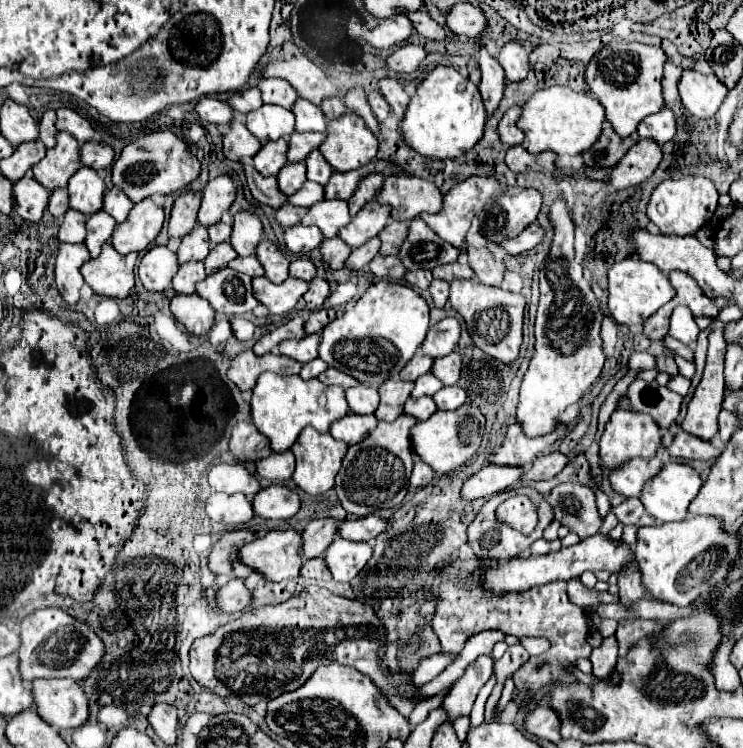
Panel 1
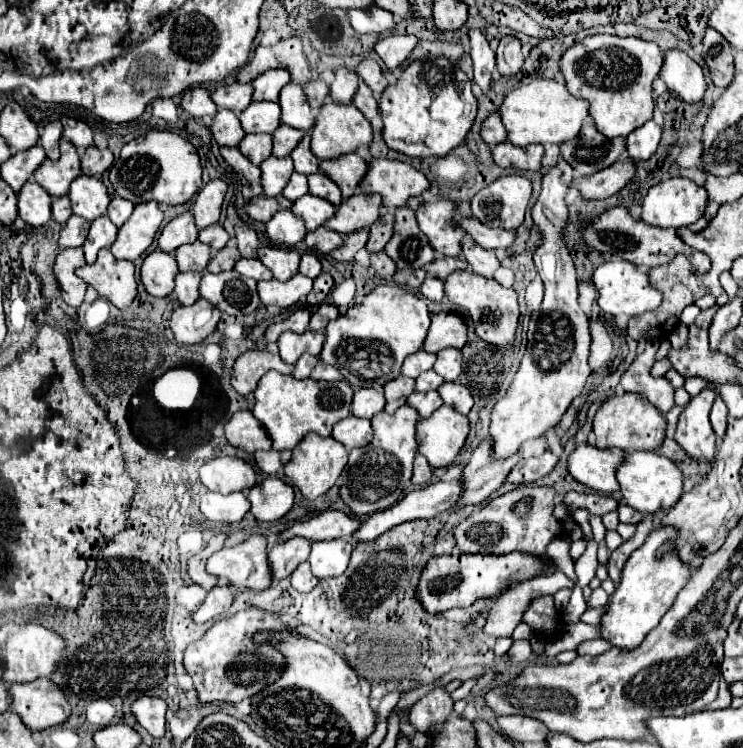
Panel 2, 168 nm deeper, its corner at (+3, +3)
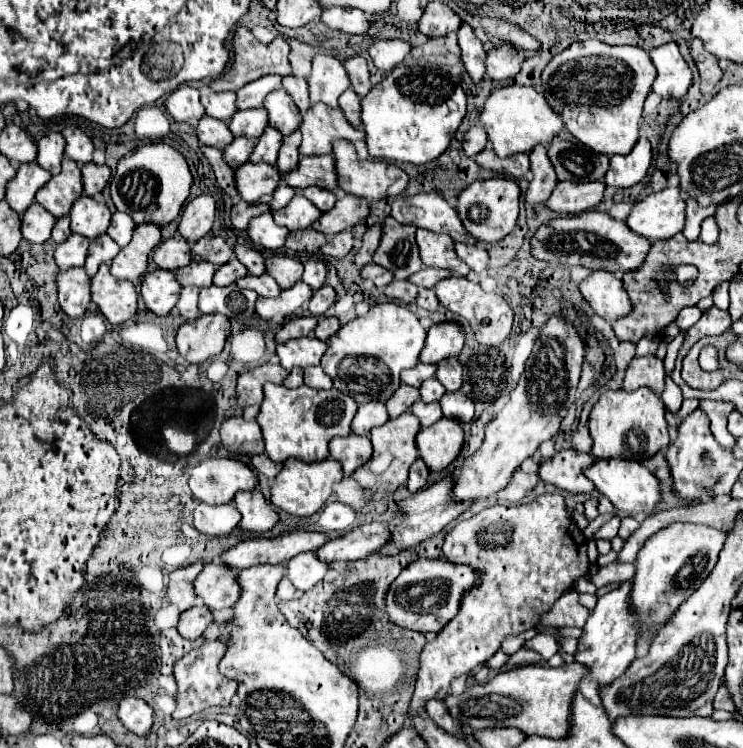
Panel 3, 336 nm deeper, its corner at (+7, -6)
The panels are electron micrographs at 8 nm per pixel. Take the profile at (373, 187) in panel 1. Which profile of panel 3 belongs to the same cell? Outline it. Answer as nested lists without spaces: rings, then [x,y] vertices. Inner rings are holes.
[[[334,155],[302,157],[298,169],[286,173],[284,181],[296,189],[306,189],[310,185],[316,185],[316,187],[322,187],[322,189],[334,193],[338,189],[336,159],[334,159]]]

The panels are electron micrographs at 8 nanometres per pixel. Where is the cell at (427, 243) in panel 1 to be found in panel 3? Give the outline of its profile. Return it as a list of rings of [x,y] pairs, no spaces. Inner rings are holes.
[[[394,217],[384,219],[382,243],[374,253],[374,263],[392,271],[394,279],[408,279],[422,269],[414,233],[416,227],[402,225]]]

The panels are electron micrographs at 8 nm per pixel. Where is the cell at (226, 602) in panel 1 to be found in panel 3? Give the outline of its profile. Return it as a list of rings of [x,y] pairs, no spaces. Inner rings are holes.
[[[194,605],[180,615],[178,633],[184,639],[198,639],[212,621],[214,621],[214,617],[206,605]]]

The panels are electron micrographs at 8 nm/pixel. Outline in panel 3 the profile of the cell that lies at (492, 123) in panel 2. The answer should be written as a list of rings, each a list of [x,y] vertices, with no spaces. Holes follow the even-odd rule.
[[[474,125],[464,137],[464,153],[468,157],[476,157],[488,145],[490,143],[488,143],[488,137],[486,137],[486,129],[482,125]]]

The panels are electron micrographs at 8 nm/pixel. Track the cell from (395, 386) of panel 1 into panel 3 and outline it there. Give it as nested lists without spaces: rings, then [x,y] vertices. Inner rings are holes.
[[[400,385],[398,391],[386,401],[386,409],[388,409],[390,419],[394,419],[394,417],[406,413],[418,397],[420,397],[420,395],[418,395],[418,389],[408,387],[408,385]]]

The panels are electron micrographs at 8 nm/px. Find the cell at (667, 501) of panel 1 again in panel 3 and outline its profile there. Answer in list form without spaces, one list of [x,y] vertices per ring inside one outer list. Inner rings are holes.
[[[598,459],[590,469],[586,469],[586,477],[596,485],[596,489],[606,495],[616,509],[626,515],[652,515],[658,501],[662,499],[660,481],[654,473],[650,473],[642,463],[630,459]]]

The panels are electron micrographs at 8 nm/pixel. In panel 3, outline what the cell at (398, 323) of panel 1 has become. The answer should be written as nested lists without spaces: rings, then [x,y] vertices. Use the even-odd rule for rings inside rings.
[[[394,301],[376,303],[364,317],[356,317],[342,325],[338,329],[338,337],[332,335],[328,339],[328,349],[322,357],[320,367],[332,377],[334,387],[350,395],[356,403],[386,403],[400,385],[402,369],[410,369],[418,363],[418,355],[424,347],[424,341],[426,331],[410,309]]]

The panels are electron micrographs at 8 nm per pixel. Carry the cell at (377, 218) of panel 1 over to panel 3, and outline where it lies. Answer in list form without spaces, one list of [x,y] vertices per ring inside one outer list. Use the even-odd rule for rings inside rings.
[[[344,195],[336,201],[334,209],[328,213],[322,213],[322,217],[314,223],[314,229],[324,233],[326,237],[332,237],[336,233],[342,233],[346,229],[356,227],[360,221],[364,221],[370,213],[368,201],[354,195]]]

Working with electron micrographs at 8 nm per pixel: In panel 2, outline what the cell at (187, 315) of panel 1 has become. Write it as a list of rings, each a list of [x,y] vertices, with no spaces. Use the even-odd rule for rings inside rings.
[[[198,298],[194,306],[178,306],[172,314],[170,328],[178,344],[200,344],[204,342],[218,326],[220,312],[216,306],[210,306],[204,298]],[[196,314],[196,316],[192,316]],[[218,316],[218,320],[216,320]]]

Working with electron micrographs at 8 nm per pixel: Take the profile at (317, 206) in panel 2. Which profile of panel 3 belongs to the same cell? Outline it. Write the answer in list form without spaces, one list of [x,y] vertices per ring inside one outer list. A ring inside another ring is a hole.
[[[298,191],[298,195],[294,195],[294,199],[292,199],[290,205],[274,211],[272,215],[274,215],[274,221],[278,225],[286,227],[288,231],[300,231],[300,229],[308,229],[322,215],[322,211],[318,211],[318,207],[314,207]]]

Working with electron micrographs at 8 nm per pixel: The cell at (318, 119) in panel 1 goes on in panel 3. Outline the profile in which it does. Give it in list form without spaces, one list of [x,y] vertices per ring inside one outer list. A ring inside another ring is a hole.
[[[284,89],[270,93],[266,97],[264,107],[270,113],[270,125],[276,127],[278,131],[282,131],[284,137],[294,133],[296,129],[300,129],[302,113],[298,111],[298,107],[294,107],[294,101],[290,99],[290,95],[286,95]]]

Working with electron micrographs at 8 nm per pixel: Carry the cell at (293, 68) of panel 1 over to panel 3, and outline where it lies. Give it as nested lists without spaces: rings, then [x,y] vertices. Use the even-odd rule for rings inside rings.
[[[240,27],[234,35],[234,63],[230,67],[230,71],[226,71],[222,77],[218,77],[214,83],[210,83],[210,87],[214,91],[238,91],[242,85],[250,83],[250,81],[256,81],[264,75],[270,75],[270,73],[276,73],[276,75],[292,75],[292,67],[290,67],[290,61],[288,61],[288,53],[290,53],[290,45],[286,39],[278,37],[274,39],[270,45],[262,45],[260,41],[254,39],[254,35]]]

